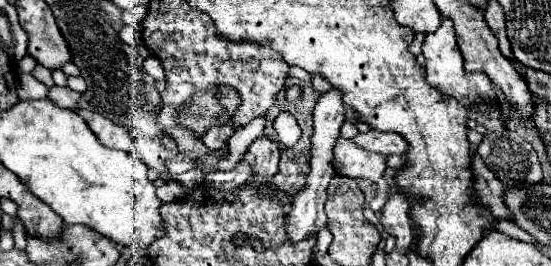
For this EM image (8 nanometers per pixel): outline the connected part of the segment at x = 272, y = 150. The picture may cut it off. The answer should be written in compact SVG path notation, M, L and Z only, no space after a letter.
M259 137L251 143L243 161L253 167L255 177L271 181L279 171L279 167L277 167L279 157L281 157L281 151L279 151L277 141L269 139L269 137Z

